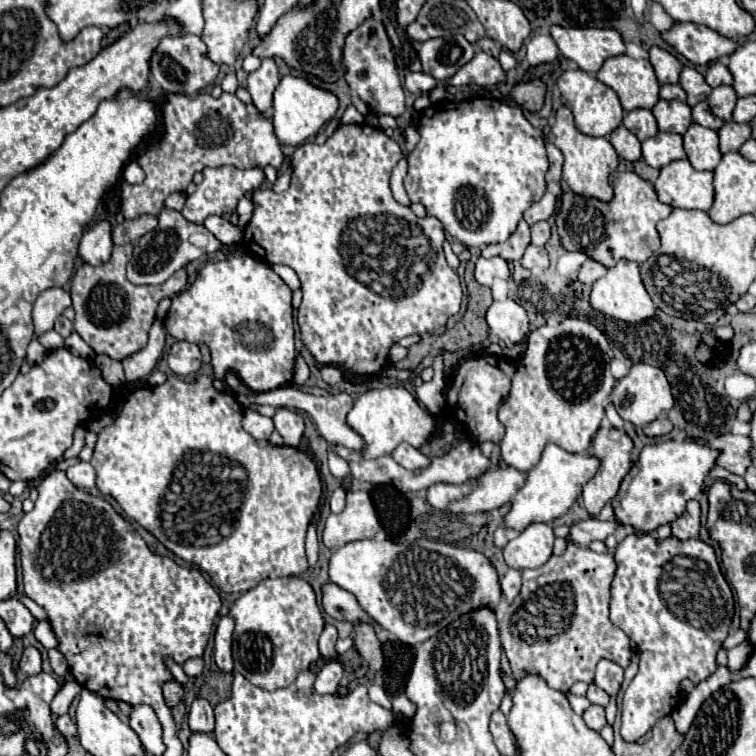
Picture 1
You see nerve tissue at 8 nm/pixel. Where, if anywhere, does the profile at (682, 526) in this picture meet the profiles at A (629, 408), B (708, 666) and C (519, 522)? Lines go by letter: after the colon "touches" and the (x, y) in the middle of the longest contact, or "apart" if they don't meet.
A: apart
B: touches (683, 539)
C: apart

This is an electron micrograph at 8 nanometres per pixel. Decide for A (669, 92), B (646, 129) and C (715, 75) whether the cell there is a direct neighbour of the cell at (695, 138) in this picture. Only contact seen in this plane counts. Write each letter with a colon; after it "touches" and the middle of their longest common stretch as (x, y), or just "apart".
A: apart
B: apart
C: apart

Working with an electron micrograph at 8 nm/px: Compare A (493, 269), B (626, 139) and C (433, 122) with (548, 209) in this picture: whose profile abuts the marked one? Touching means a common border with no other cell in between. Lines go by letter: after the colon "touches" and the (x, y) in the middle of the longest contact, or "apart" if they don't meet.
A: apart
B: apart
C: touches (532, 204)

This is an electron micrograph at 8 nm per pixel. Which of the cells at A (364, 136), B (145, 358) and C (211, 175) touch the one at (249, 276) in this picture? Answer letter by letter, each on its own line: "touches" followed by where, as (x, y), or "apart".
A: touches (255, 256)
B: touches (164, 329)
C: apart

